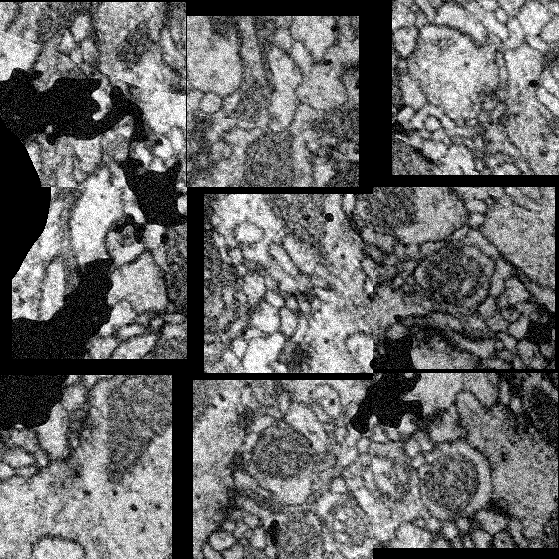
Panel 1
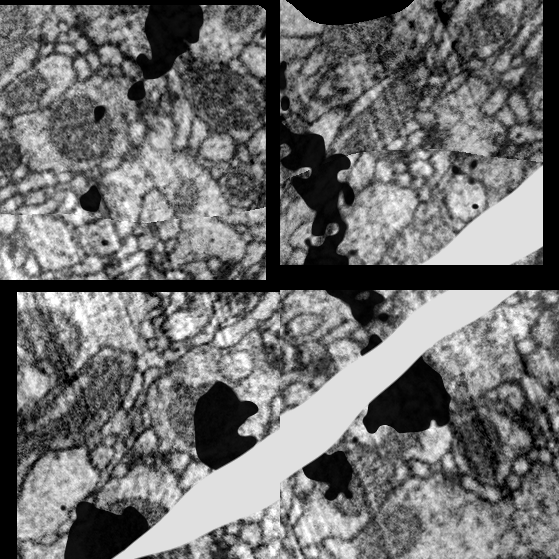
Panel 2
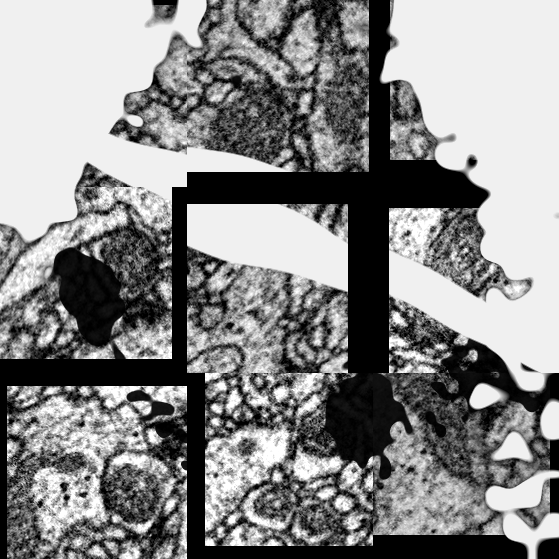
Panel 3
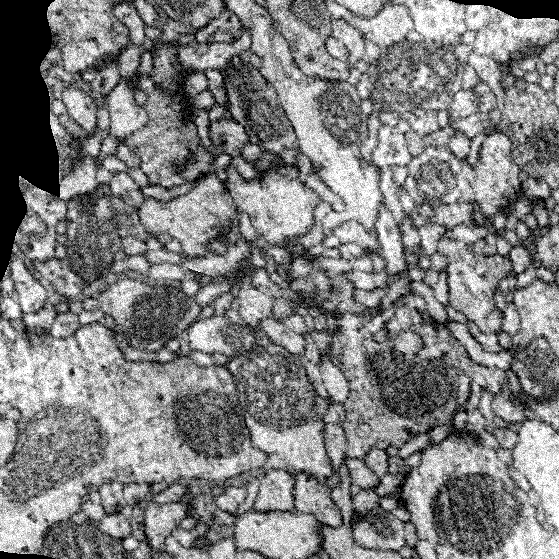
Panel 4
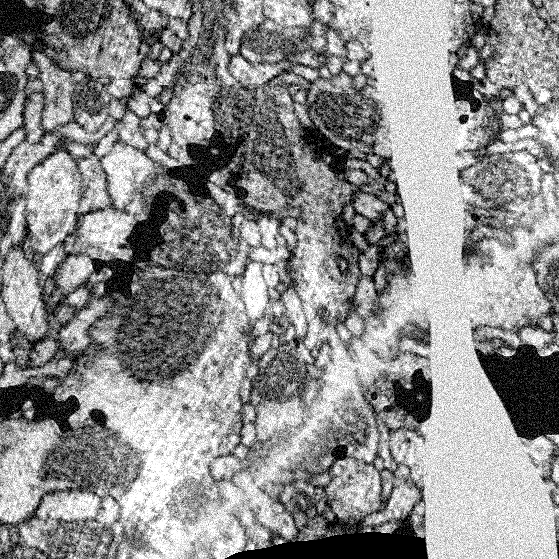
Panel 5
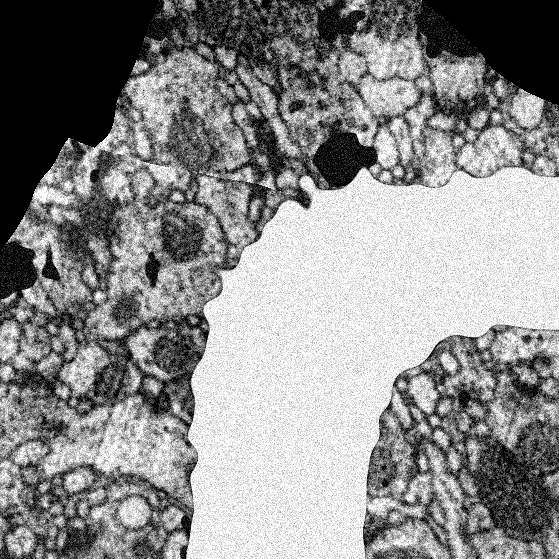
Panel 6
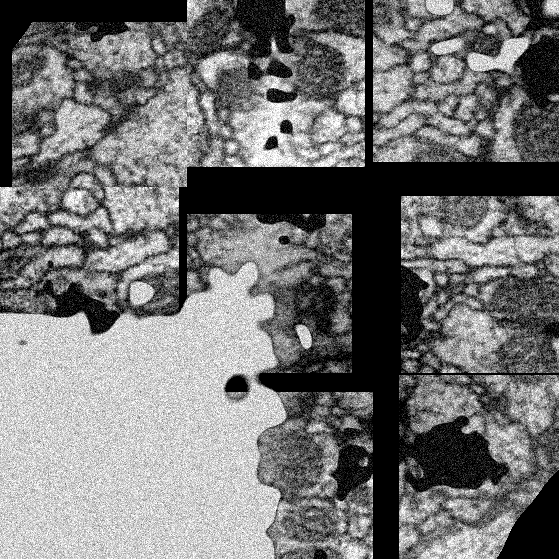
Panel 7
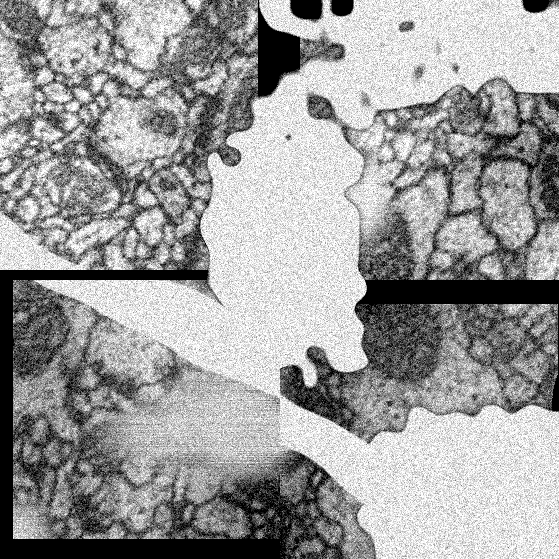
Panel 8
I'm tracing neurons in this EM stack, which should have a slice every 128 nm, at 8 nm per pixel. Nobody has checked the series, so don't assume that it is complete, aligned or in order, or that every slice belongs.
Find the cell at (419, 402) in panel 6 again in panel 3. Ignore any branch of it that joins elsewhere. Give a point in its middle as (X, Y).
(243, 133)

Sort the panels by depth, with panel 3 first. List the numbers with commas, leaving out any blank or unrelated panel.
3, 1, 5, 8, 4, 2, 7, 6

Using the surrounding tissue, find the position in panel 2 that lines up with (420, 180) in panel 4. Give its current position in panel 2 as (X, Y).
(206, 208)

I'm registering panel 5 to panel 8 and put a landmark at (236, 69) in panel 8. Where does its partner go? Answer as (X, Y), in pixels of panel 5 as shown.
(217, 66)

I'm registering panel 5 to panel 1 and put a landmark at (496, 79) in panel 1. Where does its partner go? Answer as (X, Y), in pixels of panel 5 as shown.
(489, 10)

